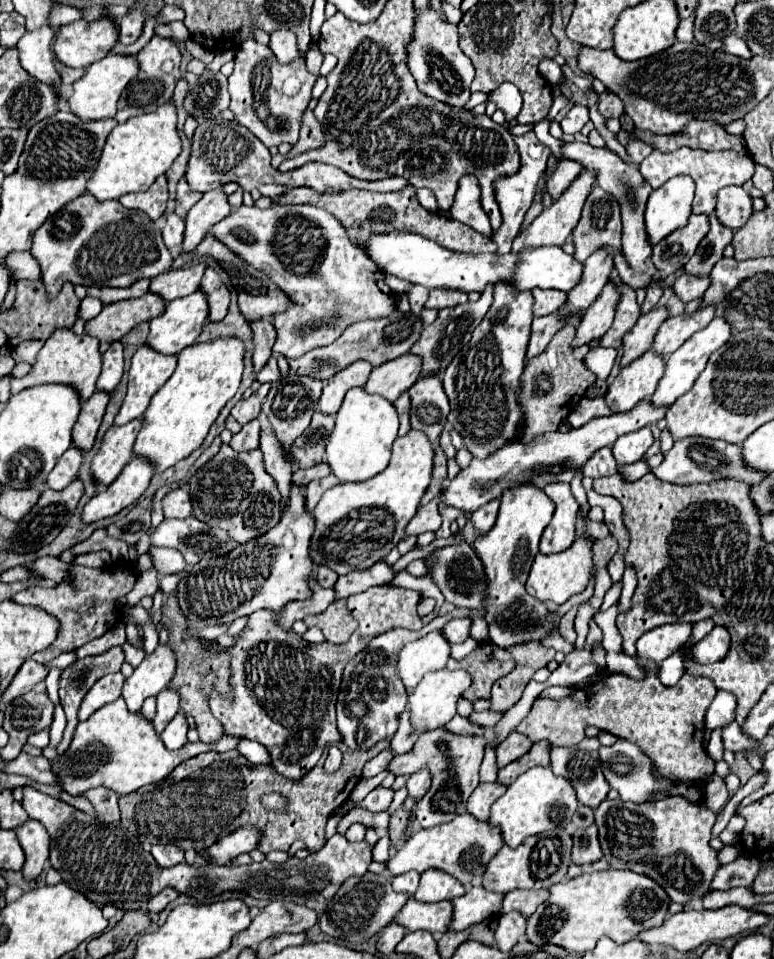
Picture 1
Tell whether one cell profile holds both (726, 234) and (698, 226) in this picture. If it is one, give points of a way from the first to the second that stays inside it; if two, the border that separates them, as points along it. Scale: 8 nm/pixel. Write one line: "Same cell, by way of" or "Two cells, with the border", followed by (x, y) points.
Two cells, with the border (685, 267), (685, 264), (689, 262), (691, 256), (697, 251), (699, 242), (709, 233), (709, 217)

